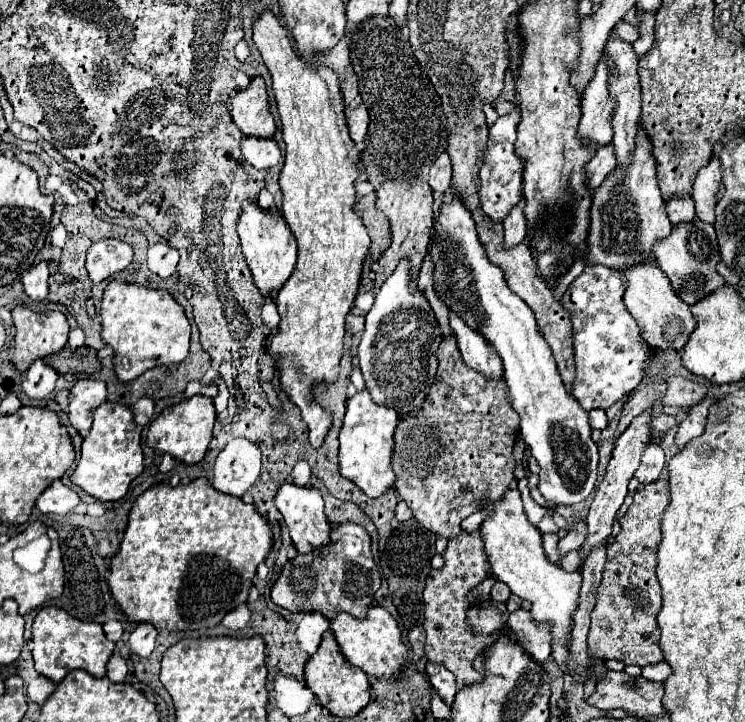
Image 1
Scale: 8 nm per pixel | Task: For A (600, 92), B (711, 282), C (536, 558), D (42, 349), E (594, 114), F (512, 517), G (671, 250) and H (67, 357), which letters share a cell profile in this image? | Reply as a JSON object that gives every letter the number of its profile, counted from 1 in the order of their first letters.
{"A":1,"B":2,"C":3,"D":4,"E":1,"F":3,"G":2,"H":5}

